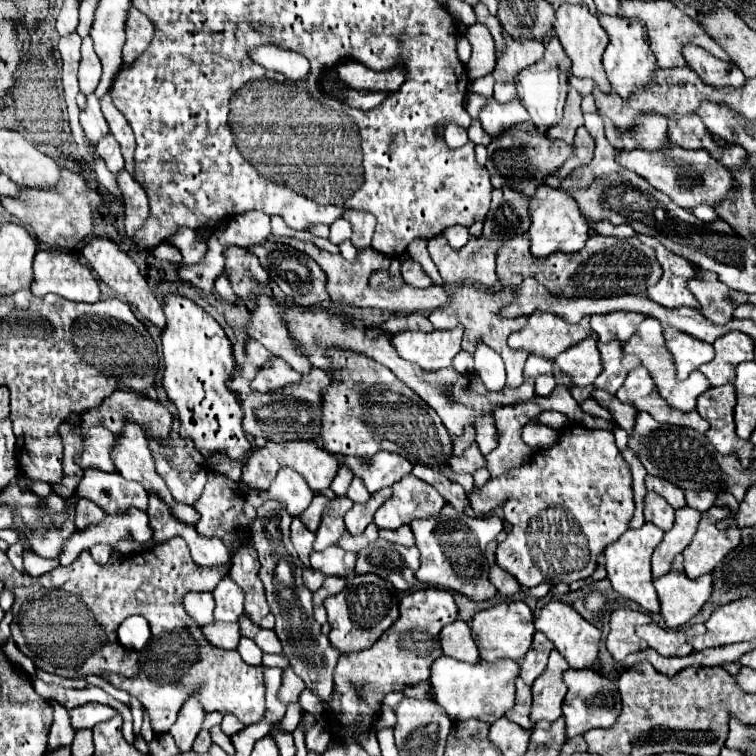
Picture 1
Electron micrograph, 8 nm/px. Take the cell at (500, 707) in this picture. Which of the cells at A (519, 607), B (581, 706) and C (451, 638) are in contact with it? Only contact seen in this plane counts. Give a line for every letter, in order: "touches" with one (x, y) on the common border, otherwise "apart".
A: touches (499, 661)
B: apart
C: touches (459, 660)

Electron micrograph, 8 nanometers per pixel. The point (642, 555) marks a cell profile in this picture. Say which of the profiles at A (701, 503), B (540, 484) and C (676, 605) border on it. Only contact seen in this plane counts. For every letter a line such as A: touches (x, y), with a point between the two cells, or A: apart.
A: apart
B: touches (615, 540)
C: touches (657, 595)

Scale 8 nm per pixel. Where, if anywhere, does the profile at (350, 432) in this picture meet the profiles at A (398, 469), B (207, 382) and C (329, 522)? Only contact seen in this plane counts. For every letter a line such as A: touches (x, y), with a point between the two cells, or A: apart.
A: touches (391, 453)
B: apart
C: apart

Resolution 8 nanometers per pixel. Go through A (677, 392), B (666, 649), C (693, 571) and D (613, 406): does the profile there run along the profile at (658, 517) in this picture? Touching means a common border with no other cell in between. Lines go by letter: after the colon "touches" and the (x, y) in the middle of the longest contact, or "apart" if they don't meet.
A: apart
B: apart
C: apart
D: apart

